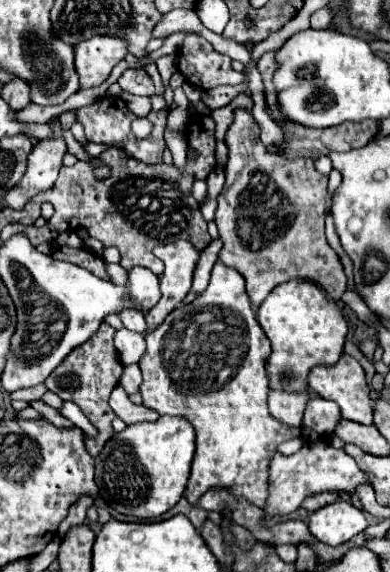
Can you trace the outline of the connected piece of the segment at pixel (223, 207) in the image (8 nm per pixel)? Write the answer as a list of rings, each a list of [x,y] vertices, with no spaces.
[[[236,109],[234,123],[226,133],[226,145],[226,185],[218,195],[216,211],[216,225],[224,241],[218,259],[244,275],[254,309],[276,285],[292,277],[320,285],[338,301],[346,291],[346,277],[340,257],[328,245],[324,233],[328,177],[316,171],[312,159],[290,161],[266,151],[258,125],[246,109]]]

